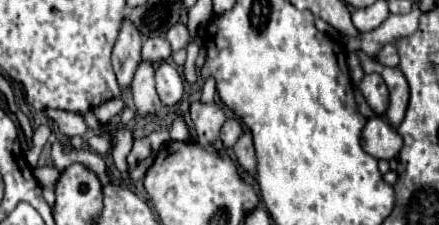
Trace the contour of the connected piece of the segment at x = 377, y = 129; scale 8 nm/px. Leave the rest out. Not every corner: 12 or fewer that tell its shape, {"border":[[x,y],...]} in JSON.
{"border":[[378,116],[366,122],[364,150],[376,160],[392,160],[402,136]]}

